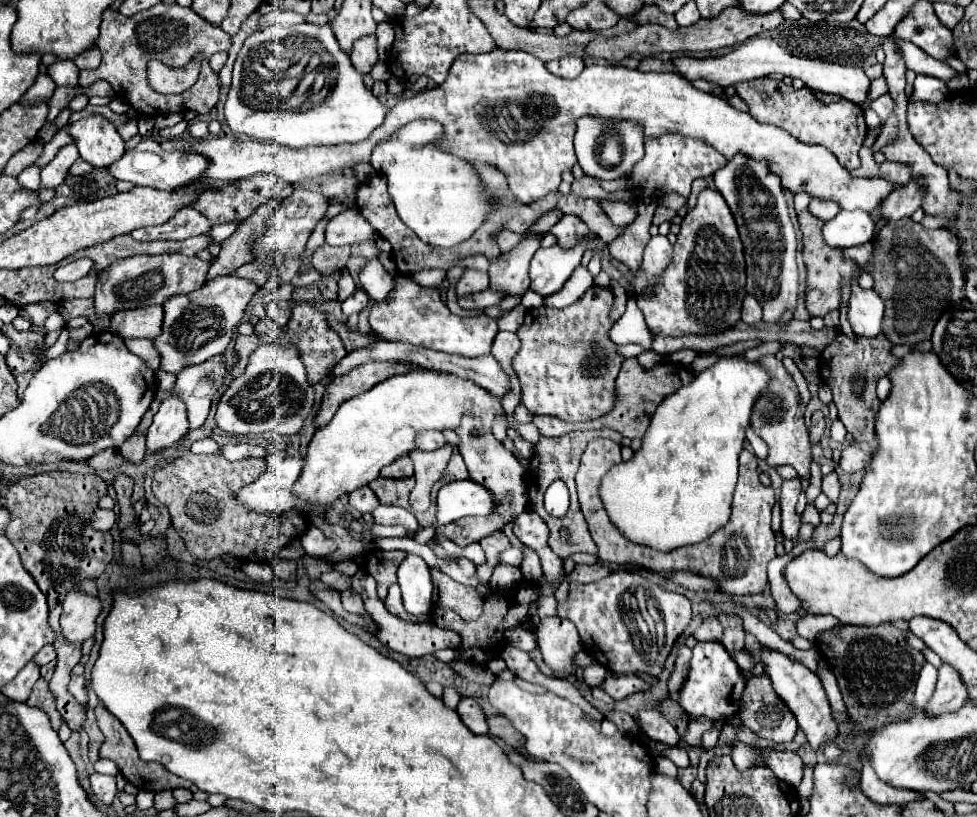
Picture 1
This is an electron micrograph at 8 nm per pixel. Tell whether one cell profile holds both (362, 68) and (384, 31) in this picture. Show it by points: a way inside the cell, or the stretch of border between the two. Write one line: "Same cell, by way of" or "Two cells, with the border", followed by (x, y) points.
Two cells, with the border (375, 35), (379, 63)

